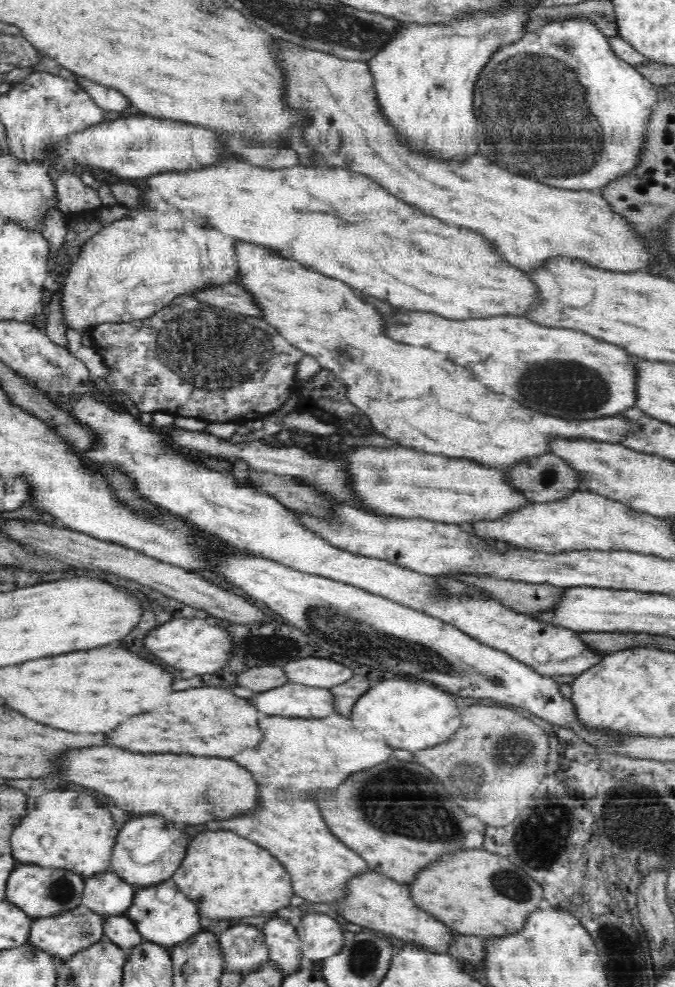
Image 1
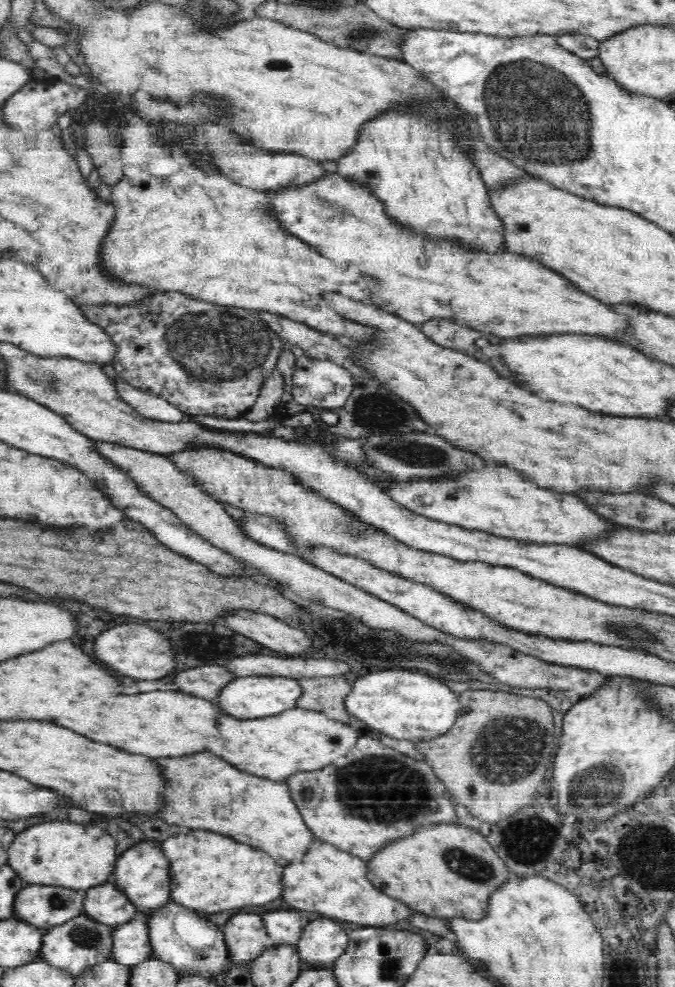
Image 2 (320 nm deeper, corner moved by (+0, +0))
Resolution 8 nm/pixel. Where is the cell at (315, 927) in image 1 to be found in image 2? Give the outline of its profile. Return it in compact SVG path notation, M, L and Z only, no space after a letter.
M320 918L304 924L299 941L295 944L299 957L312 964L330 967L348 946L347 926L340 926L334 920Z

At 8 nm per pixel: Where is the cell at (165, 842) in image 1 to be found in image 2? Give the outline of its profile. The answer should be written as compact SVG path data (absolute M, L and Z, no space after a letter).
M138 842L136 846L128 848L122 856L117 858L118 864L114 874L116 874L116 886L139 908L140 911L154 910L156 906L162 906L170 894L170 860L164 856L162 842Z

